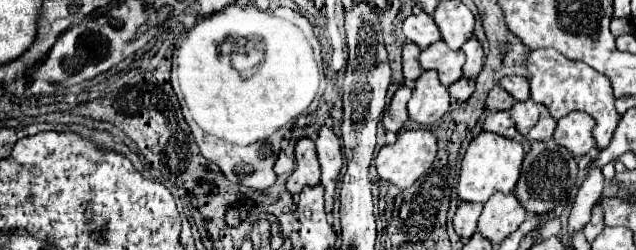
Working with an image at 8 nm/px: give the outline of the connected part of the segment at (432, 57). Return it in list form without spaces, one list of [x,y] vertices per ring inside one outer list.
[[[445,41],[433,43],[429,49],[423,49],[419,55],[419,63],[423,69],[435,69],[439,73],[439,79],[445,87],[455,83],[457,79],[463,77],[463,63],[465,63],[465,53],[463,51],[453,51],[445,45]]]

